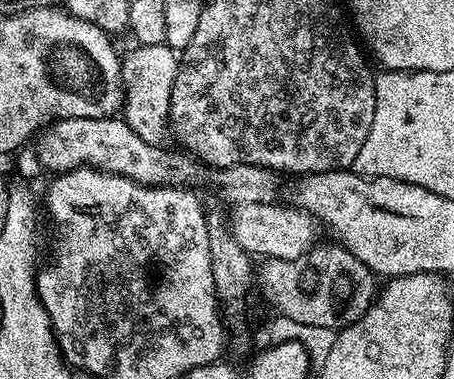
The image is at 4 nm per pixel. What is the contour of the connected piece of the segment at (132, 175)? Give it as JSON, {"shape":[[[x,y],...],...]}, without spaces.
{"shape":[[[117,115],[104,118],[54,120],[37,140],[38,160],[50,174],[71,172],[74,168],[85,166],[99,168],[101,172],[111,172],[141,184],[152,184],[163,188],[185,188],[198,186],[194,184],[200,183],[207,172],[195,157],[185,151],[168,152],[164,146],[144,142],[125,120]]]}

